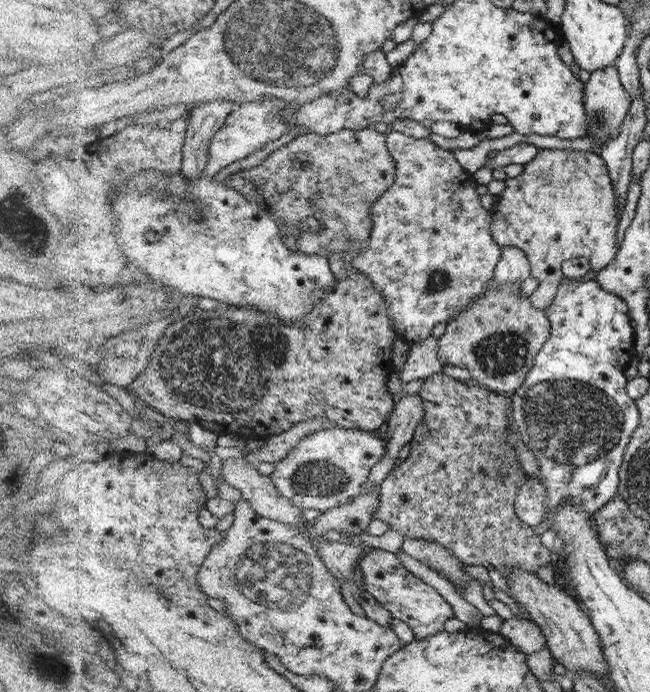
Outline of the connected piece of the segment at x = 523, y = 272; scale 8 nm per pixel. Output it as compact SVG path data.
M504 247L501 260L496 266L495 281L500 281L501 284L523 282L530 275L530 265L524 251L515 247Z

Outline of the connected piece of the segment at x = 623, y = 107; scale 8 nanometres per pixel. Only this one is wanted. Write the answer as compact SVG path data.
M613 64L590 73L590 78L585 84L585 108L589 125L589 131L586 131L585 134L588 138L598 140L598 144L591 149L594 153L600 154L603 145L610 142L619 133L625 115L632 107L632 99L632 96L623 87L618 71Z

